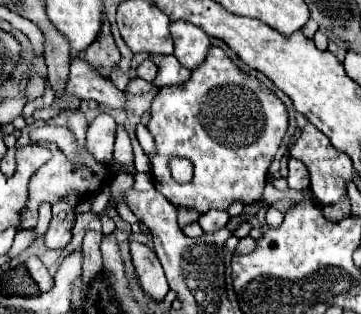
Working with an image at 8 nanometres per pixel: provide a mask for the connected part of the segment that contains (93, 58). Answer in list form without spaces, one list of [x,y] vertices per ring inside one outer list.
[[[98,39],[98,43],[92,43],[84,53],[78,53],[78,57],[82,61],[90,63],[104,77],[110,77],[110,73],[120,63],[120,51],[116,49],[114,41],[112,43],[102,43],[102,39]]]

